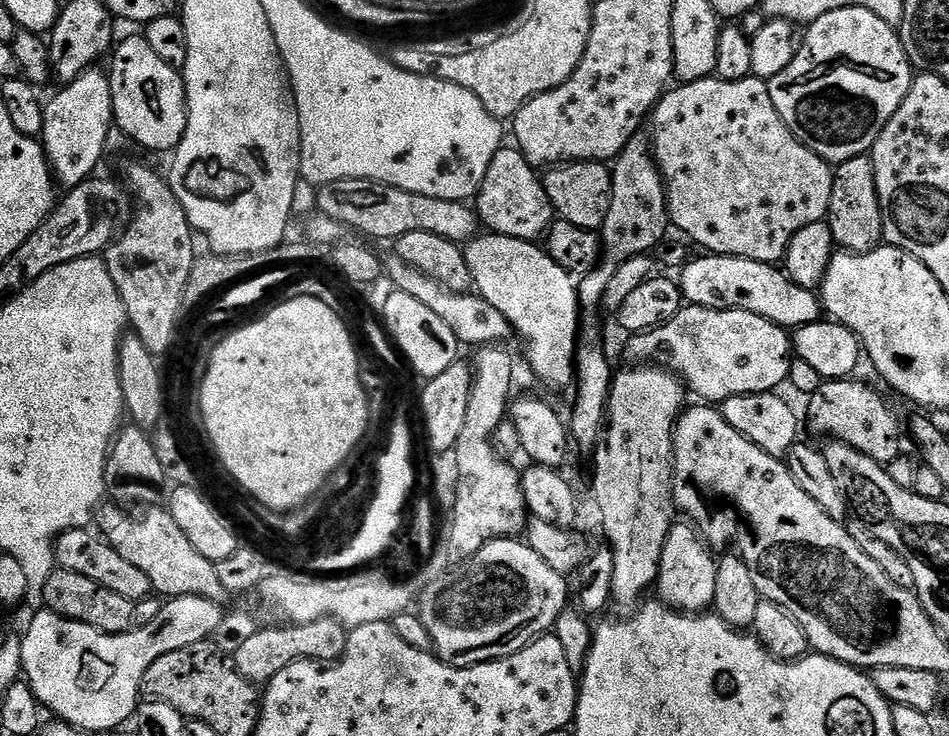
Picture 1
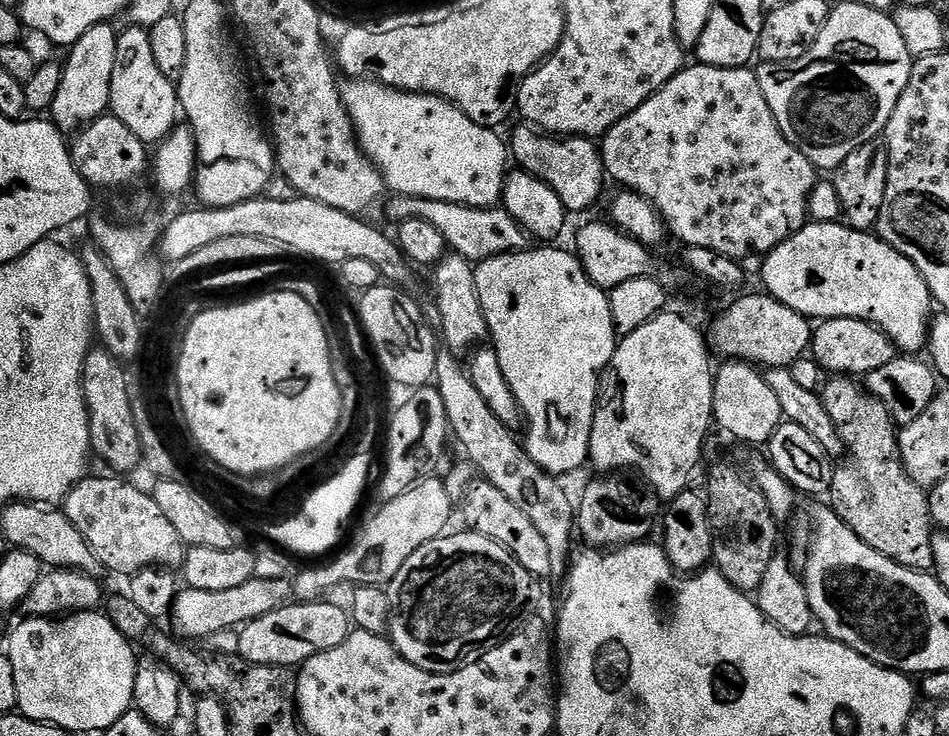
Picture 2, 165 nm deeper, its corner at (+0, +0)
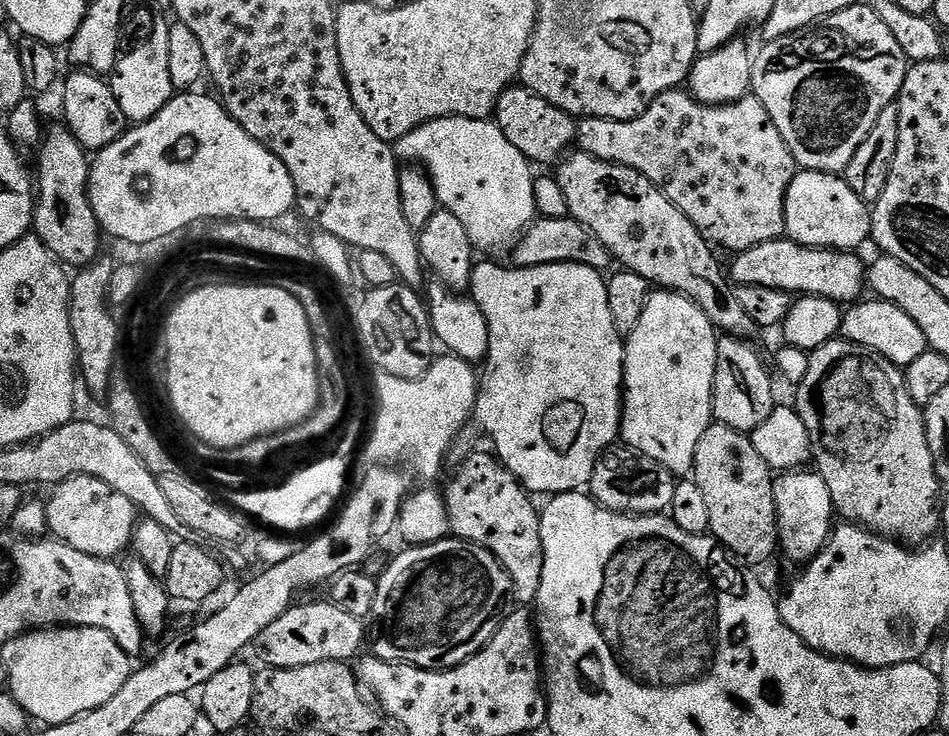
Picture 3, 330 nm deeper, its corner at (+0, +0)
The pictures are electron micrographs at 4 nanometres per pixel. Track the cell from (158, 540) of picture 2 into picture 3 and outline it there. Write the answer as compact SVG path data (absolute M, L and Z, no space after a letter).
M89 476L64 480L51 492L52 497L46 500L47 531L61 544L82 550L82 554L90 554L99 560L115 561L125 555L124 551L129 551L138 523L138 510L130 498L110 490L106 482L98 482L98 478Z

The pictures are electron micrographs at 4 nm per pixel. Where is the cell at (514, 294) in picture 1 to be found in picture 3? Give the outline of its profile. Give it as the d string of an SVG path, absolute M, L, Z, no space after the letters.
M477 263L472 270L470 295L482 310L482 314L486 314L486 322L490 330L490 350L478 380L474 420L480 423L481 430L492 439L491 447L500 463L515 474L516 479L528 489L529 493L559 494L587 489L598 458L613 447L620 436L620 413L624 390L624 340L620 331L614 326L614 318L610 318L610 302L606 298L608 286L605 277L595 268L577 264L551 264L529 268L507 267L503 268L500 264Z

